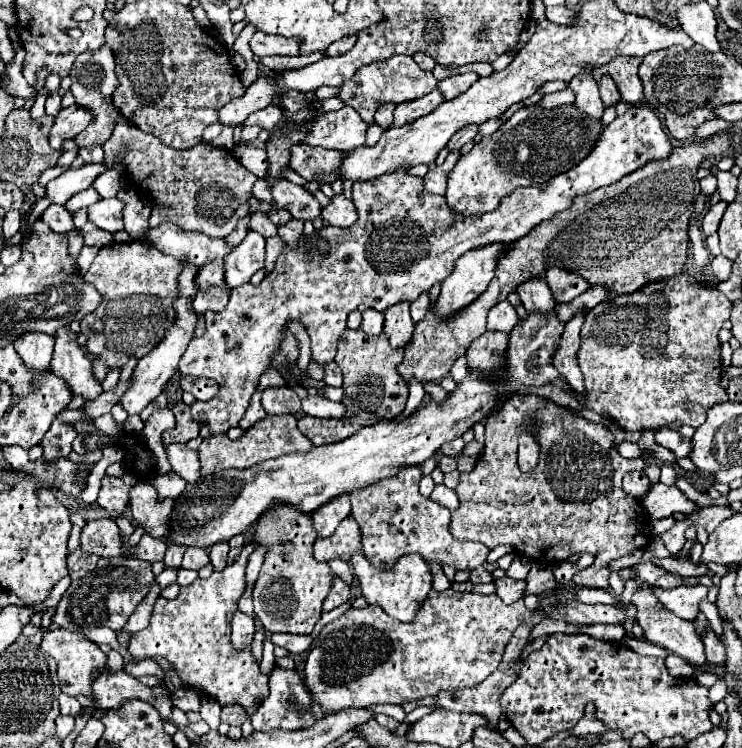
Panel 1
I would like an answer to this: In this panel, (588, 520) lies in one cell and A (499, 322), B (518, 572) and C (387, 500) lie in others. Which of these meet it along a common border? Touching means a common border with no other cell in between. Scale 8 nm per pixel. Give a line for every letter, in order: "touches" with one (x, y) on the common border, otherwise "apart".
A: apart
B: touches (524, 557)
C: touches (463, 541)

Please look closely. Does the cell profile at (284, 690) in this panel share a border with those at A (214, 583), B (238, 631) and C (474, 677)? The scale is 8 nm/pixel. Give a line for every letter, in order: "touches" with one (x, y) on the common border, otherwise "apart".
A: touches (268, 691)
B: apart
C: touches (312, 696)

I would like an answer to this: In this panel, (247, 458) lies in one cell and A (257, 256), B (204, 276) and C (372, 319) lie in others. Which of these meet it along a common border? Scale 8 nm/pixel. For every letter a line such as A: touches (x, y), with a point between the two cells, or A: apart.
A: apart
B: apart
C: apart

